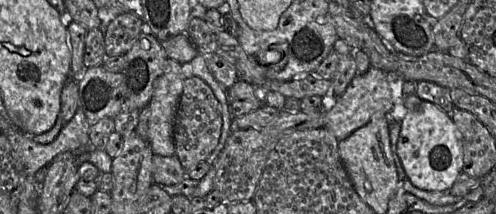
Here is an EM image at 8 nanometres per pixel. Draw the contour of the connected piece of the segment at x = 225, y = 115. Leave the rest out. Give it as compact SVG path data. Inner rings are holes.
M198 53L191 61L182 63L181 69L185 79L191 77L199 77L202 80L204 80L212 89L220 105L223 120L221 135L218 144L205 160L205 162L208 163L211 167L214 164L220 152L222 151L231 127L232 118L230 116L226 94L223 88L221 87L220 83L213 77L212 73L208 69L206 60L201 53Z

